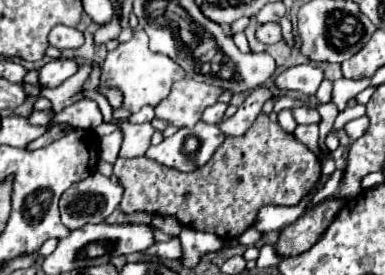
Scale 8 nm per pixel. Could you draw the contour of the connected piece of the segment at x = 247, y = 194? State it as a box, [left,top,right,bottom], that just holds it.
[113,114,321,240]

